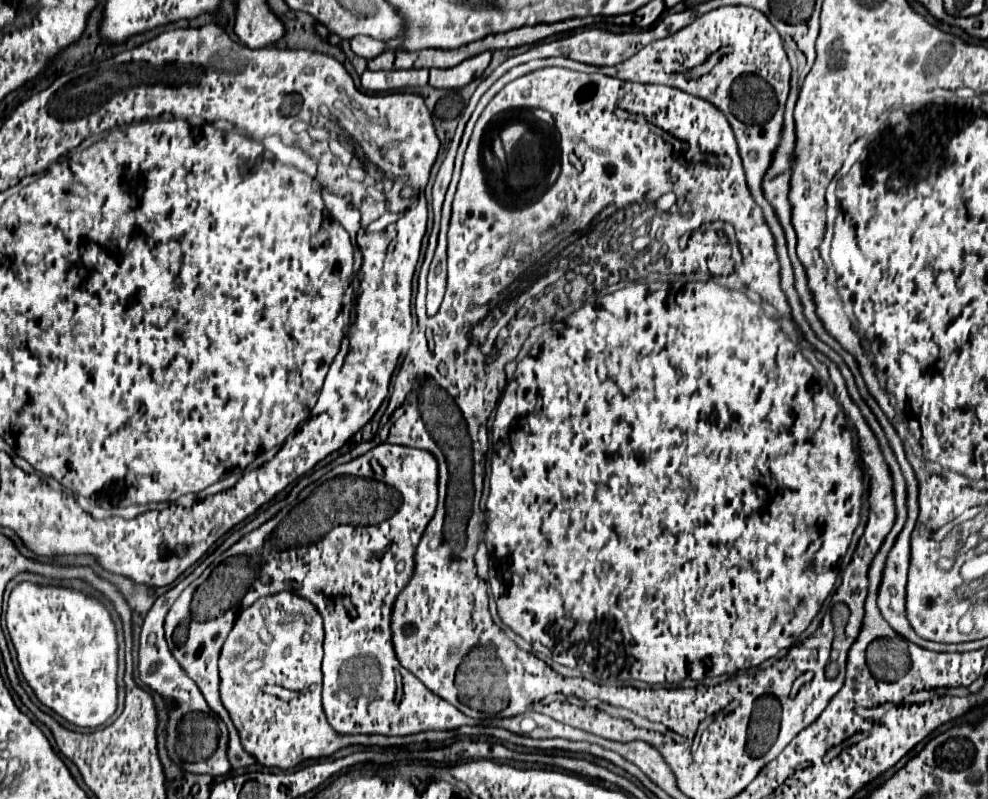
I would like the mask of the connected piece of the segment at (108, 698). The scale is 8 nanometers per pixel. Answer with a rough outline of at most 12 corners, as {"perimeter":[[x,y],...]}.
{"perimeter":[[20,582],[6,626],[42,704],[114,714],[118,636],[104,600]]}

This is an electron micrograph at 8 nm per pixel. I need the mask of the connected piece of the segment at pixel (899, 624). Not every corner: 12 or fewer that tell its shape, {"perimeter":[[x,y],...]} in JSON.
{"perimeter":[[908,552],[886,560],[878,588],[884,620],[906,640],[926,644],[906,620]]}

